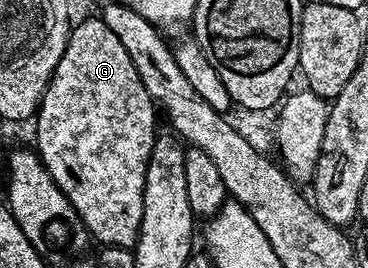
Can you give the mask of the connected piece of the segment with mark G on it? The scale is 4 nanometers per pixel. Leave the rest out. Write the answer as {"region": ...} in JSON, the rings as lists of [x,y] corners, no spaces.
{"region":[[[99,16],[88,17],[77,25],[75,22],[62,59],[52,72],[40,108],[36,110],[34,149],[50,171],[54,183],[58,183],[66,199],[70,199],[85,230],[89,234],[92,232],[101,241],[101,246],[132,249],[136,244],[142,223],[146,167],[158,136],[156,113],[158,117],[157,106],[146,87],[142,87],[142,79],[138,79],[138,71],[118,35],[114,35]]]}

